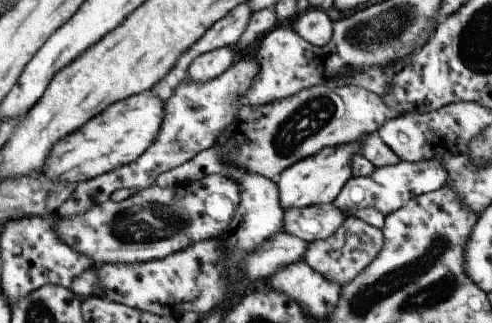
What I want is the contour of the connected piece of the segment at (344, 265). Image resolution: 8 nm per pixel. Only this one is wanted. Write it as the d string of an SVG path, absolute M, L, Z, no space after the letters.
M348 216L328 237L308 242L301 259L328 281L343 286L352 281L375 257L383 246L381 228Z

